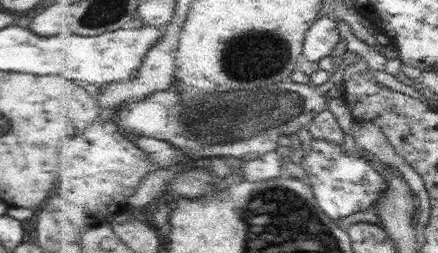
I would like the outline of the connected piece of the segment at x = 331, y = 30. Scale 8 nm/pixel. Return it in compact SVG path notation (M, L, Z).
M321 17L307 34L304 58L318 63L321 59L333 55L343 38L339 23L333 17Z

